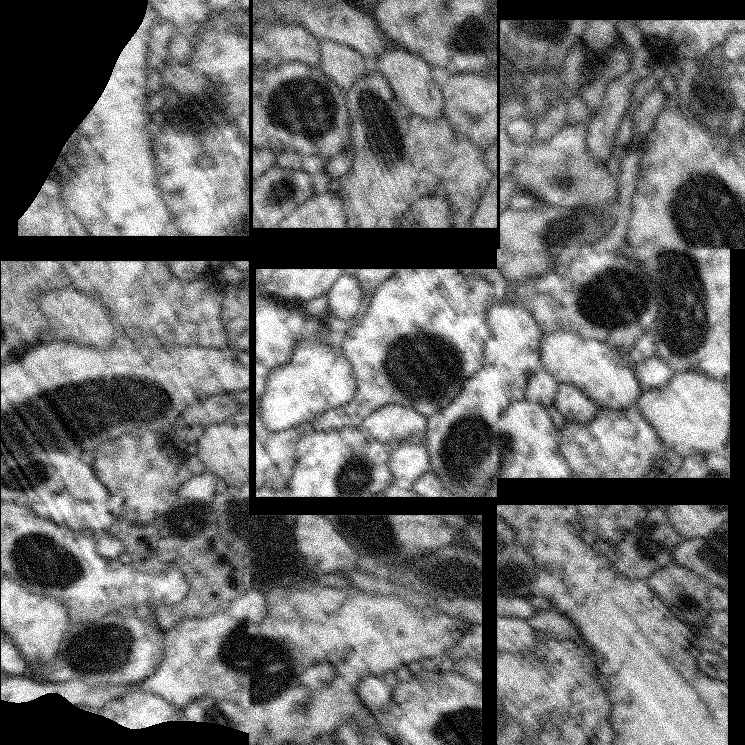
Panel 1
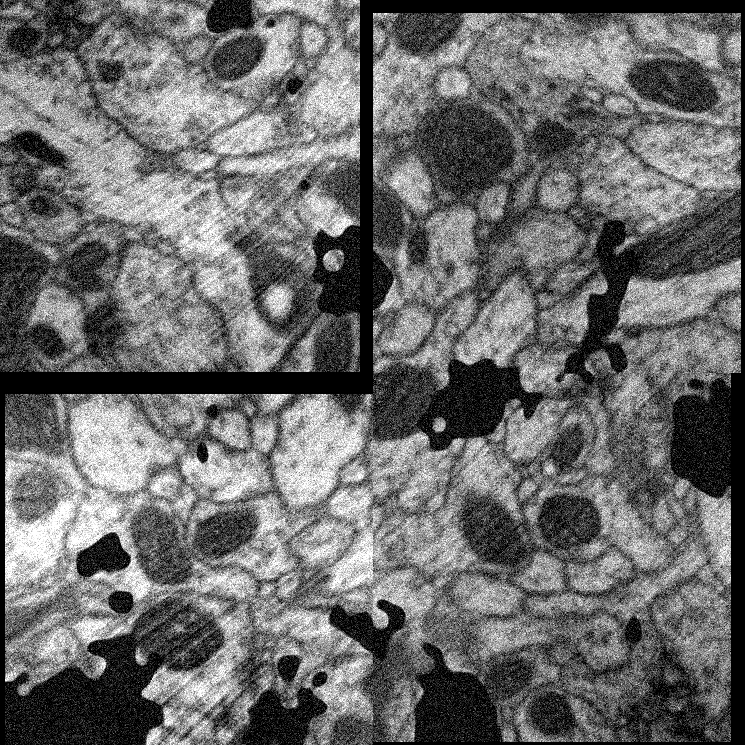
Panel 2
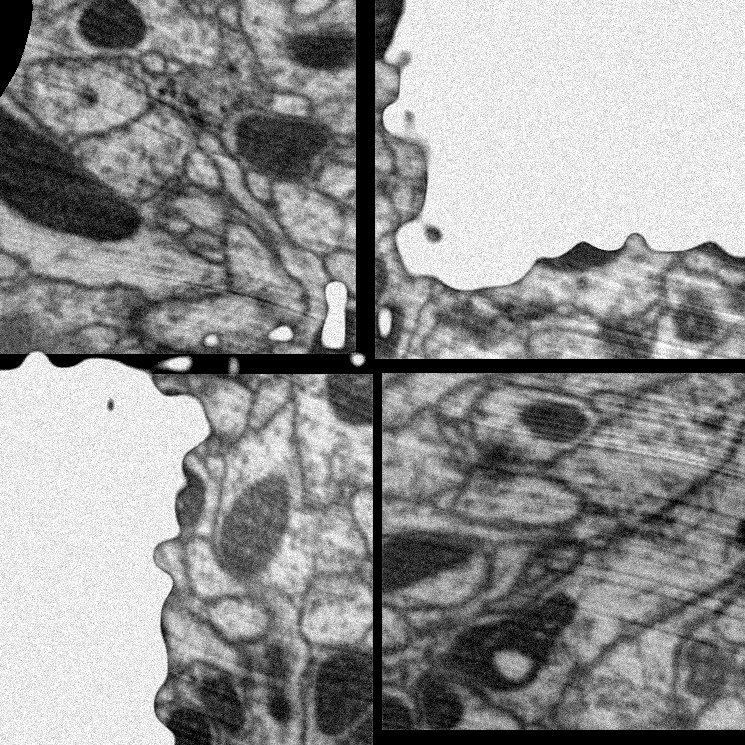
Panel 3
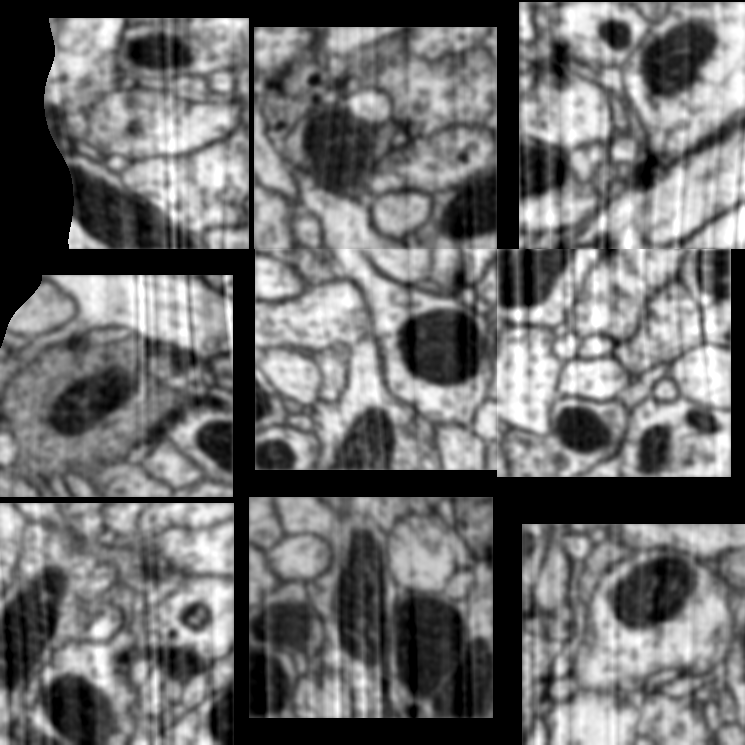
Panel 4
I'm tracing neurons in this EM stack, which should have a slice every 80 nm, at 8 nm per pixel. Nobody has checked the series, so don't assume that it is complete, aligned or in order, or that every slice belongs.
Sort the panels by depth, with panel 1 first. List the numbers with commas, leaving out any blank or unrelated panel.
1, 2, 3, 4

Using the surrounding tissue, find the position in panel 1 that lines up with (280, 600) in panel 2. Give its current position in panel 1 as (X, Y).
(593, 233)

